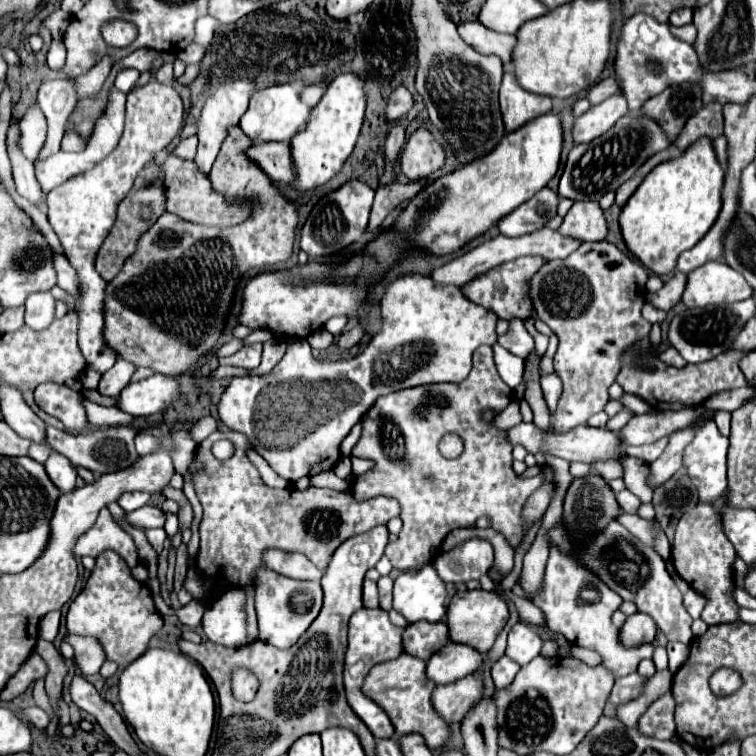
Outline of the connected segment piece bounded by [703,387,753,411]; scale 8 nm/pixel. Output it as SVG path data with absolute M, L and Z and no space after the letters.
M737 387L735 391L723 391L723 395L715 395L715 399L707 399L707 403L705 403L703 407L707 407L707 409L735 411L735 409L739 409L751 395L753 395L753 391L751 391L749 387Z

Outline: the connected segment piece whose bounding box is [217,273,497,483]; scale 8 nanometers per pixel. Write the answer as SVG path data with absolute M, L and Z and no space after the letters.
M417 273L395 279L381 301L381 331L369 341L363 353L351 359L317 361L311 355L307 339L289 339L287 353L281 363L263 377L235 377L223 391L217 405L219 421L239 433L245 433L253 449L271 465L271 469L295 483L301 477L313 477L329 471L341 457L341 441L349 435L351 427L369 411L379 395L401 391L415 385L429 383L461 383L471 371L471 355L479 345L495 345L497 315L471 303L459 287L439 287L433 279Z

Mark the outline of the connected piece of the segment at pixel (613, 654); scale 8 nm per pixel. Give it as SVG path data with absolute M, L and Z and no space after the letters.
M551 547L551 555L545 569L543 591L535 595L533 603L543 611L545 625L569 639L569 643L593 649L601 655L601 665L607 667L615 679L637 671L641 659L653 655L653 645L641 645L635 649L625 649L619 643L619 629L611 625L611 615L619 609L623 599L615 591L611 591L601 579L595 579L587 567L577 563L573 557L563 555L559 547Z

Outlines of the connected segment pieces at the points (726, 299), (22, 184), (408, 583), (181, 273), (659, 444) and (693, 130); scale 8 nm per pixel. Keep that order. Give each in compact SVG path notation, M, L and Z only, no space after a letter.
M709 261L689 273L683 293L685 307L735 303L751 297L751 287L735 269L723 261Z
M13 125L7 133L7 151L11 157L11 165L13 165L13 177L15 177L17 193L35 205L41 205L43 203L41 185L35 179L33 163L21 155L21 151L17 147L17 137L19 137L19 129L17 129L17 125Z
M433 563L421 569L403 571L395 579L393 609L399 611L409 623L415 621L441 621L445 619L447 589L437 575Z
M237 125L231 127L209 173L211 185L215 187L215 191L225 195L225 199L247 199L253 203L253 211L243 223L239 223L237 227L207 227L179 219L173 213L163 213L155 221L155 225L147 229L143 237L139 237L137 249L125 259L119 275L107 283L103 301L103 341L107 343L107 347L115 349L119 357L135 363L137 367L151 367L155 373L163 375L189 373L195 367L197 359L211 351L219 341L219 335L225 327L227 309L237 289L237 279L241 279L247 271L283 263L291 257L297 229L297 209L283 195L279 195L269 177L243 155L247 147L251 147L251 139L247 139Z
M661 437L659 441L655 441L653 445L641 445L641 447L627 447L627 455L633 455L633 457L639 457L643 459L645 463L653 463L665 449L669 437Z
M709 103L685 123L683 131L679 133L679 139L675 139L675 147L679 151L685 151L699 137L709 137L713 141L721 135L723 135L723 107L719 103Z

